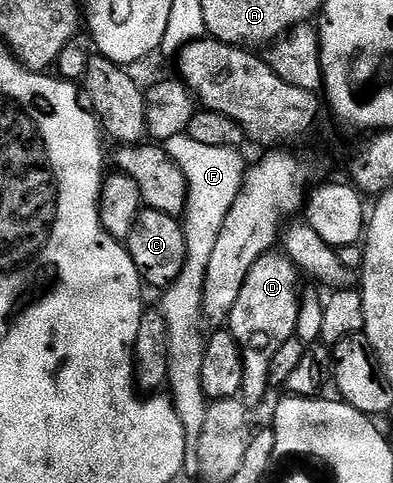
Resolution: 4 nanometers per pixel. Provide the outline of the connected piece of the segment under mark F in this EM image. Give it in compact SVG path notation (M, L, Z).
M186 134L174 136L165 141L168 154L175 159L181 174L187 179L187 211L181 217L187 261L181 274L171 283L171 287L162 293L161 311L169 326L169 342L171 343L170 379L191 380L191 384L183 384L173 395L173 403L181 418L181 426L185 426L187 439L187 464L197 465L197 438L201 438L201 426L205 426L205 414L209 403L203 388L197 383L201 378L201 362L205 332L199 329L199 320L203 316L203 283L209 270L209 257L213 254L213 246L217 243L217 234L221 234L221 226L225 226L225 214L229 214L229 206L243 191L248 161L243 161L243 152L238 148L225 146L201 146L193 142Z

